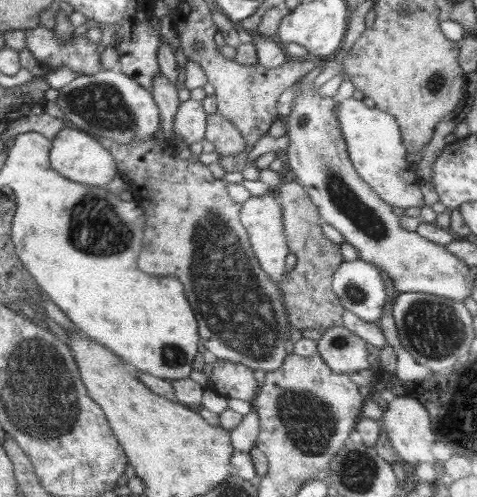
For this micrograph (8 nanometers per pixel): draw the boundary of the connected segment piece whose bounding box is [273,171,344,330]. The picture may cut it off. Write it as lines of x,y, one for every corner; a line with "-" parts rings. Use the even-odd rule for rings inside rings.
288,171
284,173
283,179
273,192
282,207
286,244
291,254
298,259
289,277
282,278
278,284
287,312
288,325
291,329
301,330
325,330
340,326
343,324
343,307
331,287
334,272
337,272
341,262
344,262
340,245
333,244
324,236
320,226
323,223
322,217
305,188

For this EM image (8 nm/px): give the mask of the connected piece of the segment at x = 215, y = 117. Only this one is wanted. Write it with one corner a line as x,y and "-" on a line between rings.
218,113
207,114
205,139
212,142
215,151
222,156
235,155
246,148
241,132

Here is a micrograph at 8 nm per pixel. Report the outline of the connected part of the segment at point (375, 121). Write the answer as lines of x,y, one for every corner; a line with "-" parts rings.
350,97
338,99
335,108
337,121
347,144
347,151
356,172
365,180
376,194
391,207
422,208
424,199
420,191
421,180
416,176
415,166
406,163
408,152
403,145
398,121
378,107
369,108
361,100

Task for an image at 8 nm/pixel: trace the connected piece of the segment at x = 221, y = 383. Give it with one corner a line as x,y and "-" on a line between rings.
217,359
213,362
214,368
209,378
208,387
226,398
252,402
259,388
253,370
228,360

